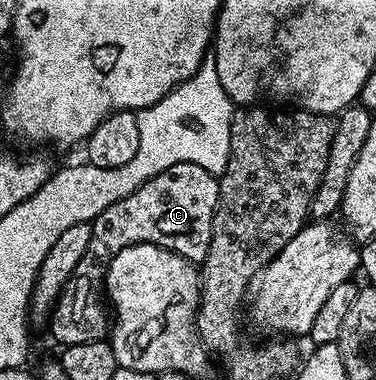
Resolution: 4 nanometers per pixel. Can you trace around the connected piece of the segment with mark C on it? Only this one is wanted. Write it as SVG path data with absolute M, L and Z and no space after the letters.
M175 164L138 186L134 194L114 202L114 206L106 206L106 210L91 221L90 245L50 317L53 338L65 348L100 341L109 335L110 314L102 297L103 281L107 264L122 249L136 244L156 244L187 260L202 262L210 250L212 219L218 201L220 181L213 173L197 164Z

